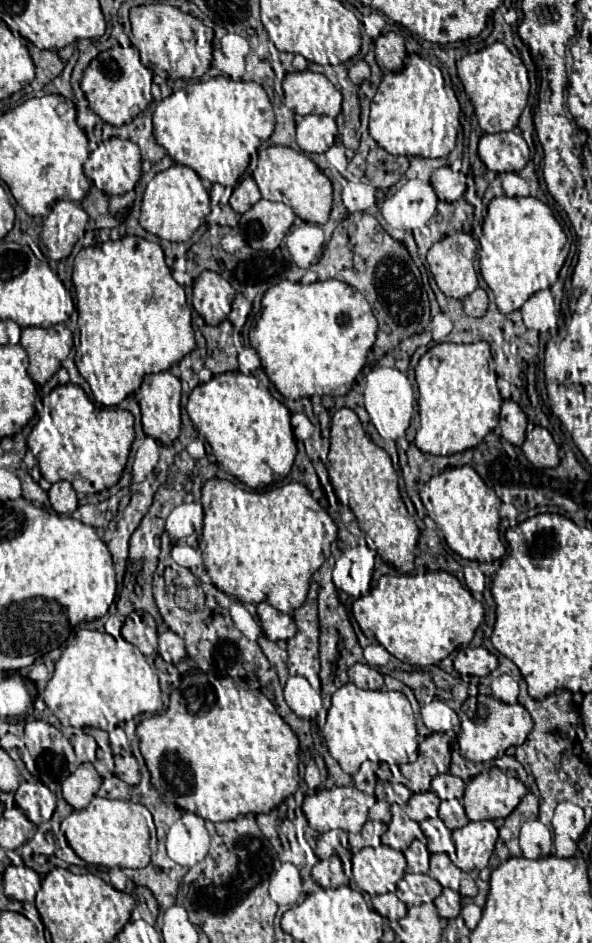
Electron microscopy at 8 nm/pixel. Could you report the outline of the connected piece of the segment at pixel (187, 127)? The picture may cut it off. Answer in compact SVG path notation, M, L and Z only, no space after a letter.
M216 76L172 92L160 100L152 114L154 138L170 158L192 168L212 184L236 186L250 164L250 156L264 144L276 126L276 116L266 90L258 82Z

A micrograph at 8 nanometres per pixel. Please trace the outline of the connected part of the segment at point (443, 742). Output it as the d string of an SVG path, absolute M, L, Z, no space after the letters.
M434 732L420 742L418 760L414 764L391 765L392 782L401 783L412 792L430 790L430 780L437 774L446 773L451 763L451 738L446 733Z

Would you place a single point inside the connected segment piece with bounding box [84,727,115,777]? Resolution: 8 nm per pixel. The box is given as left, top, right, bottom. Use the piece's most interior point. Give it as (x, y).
(104, 764)

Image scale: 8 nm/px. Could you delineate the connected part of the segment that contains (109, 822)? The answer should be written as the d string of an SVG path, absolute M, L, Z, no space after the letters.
M94 796L94 800L82 808L82 810L74 810L68 818L66 818L66 840L72 850L86 860L88 864L96 864L96 866L104 866L110 868L144 868L151 861L151 855L157 849L156 827L152 814L142 804L130 802L130 800L108 800L108 798L100 798Z

